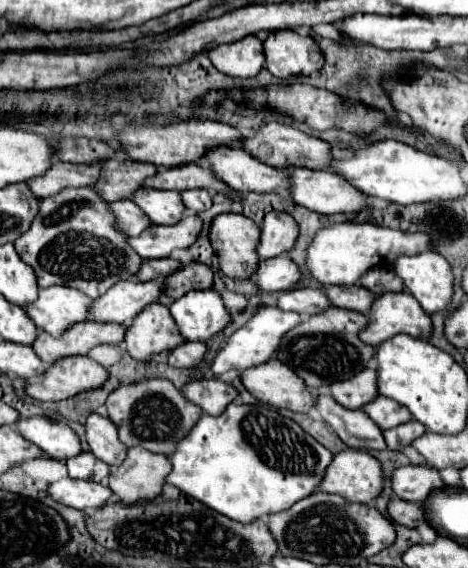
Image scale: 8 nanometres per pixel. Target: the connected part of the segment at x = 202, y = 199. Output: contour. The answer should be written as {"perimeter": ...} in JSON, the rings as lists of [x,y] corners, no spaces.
{"perimeter":[[[195,188],[195,190],[183,190],[181,200],[189,210],[201,212],[212,206],[212,196],[205,188]]]}

